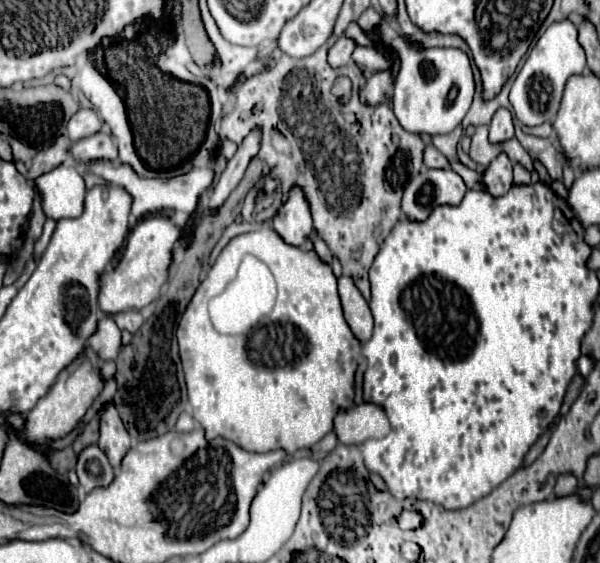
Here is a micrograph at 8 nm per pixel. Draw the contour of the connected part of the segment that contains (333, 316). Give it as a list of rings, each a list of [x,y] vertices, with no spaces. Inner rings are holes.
[[[259,228],[241,234],[223,248],[217,262],[211,266],[209,274],[197,288],[185,314],[181,316],[177,340],[189,402],[193,406],[193,418],[203,426],[207,440],[223,436],[251,452],[269,452],[283,448],[285,452],[295,454],[301,448],[317,444],[327,432],[333,430],[337,412],[349,410],[353,406],[353,380],[357,368],[355,354],[361,350],[361,344],[343,318],[341,300],[337,294],[337,278],[333,276],[331,266],[321,262],[313,250],[303,252],[301,248],[285,244],[273,228]],[[247,254],[263,260],[273,272],[277,282],[277,304],[251,334],[227,336],[213,328],[207,314],[207,302],[223,290]]]

